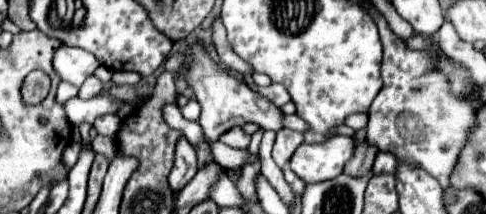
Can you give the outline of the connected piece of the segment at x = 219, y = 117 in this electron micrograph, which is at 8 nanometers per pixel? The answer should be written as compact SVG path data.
M195 39L193 47L191 47L189 61L187 61L187 83L193 89L199 105L201 105L199 123L205 131L205 137L211 141L217 141L219 135L223 135L227 129L231 129L235 125L243 125L247 121L257 123L263 129L273 129L273 131L283 127L281 109L275 107L269 99L261 97L257 91L253 91L245 81L241 81L239 77L229 73L227 67L217 63L209 55L203 39Z

